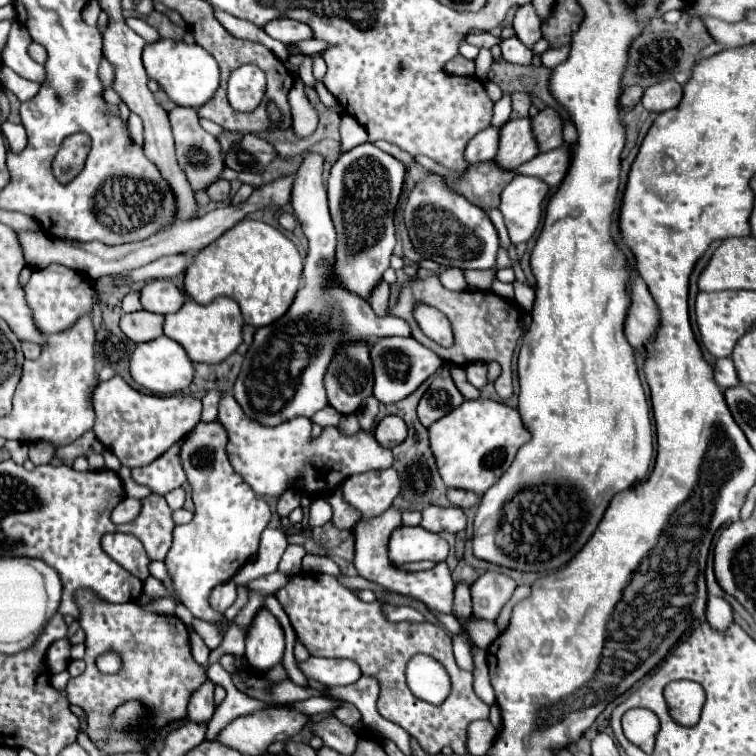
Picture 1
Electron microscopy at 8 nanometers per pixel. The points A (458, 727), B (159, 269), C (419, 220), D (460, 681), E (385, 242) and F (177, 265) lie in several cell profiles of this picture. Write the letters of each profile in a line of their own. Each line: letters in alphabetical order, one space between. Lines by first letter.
A D
B F
C
E

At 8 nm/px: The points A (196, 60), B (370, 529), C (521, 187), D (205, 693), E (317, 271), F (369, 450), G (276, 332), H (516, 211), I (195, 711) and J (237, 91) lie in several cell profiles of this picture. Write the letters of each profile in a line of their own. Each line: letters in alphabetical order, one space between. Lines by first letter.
A
B
C H
D I
E G
F
J

